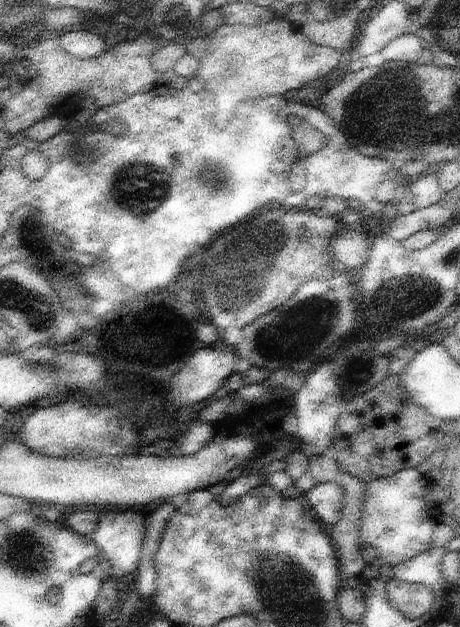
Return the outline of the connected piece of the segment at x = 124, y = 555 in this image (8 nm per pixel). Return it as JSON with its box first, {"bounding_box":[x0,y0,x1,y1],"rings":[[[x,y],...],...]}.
{"bounding_box":[94,509,145,579],"rings":[[[130,509],[107,512],[99,518],[94,543],[111,563],[113,579],[137,571],[145,534],[145,516]]]}

